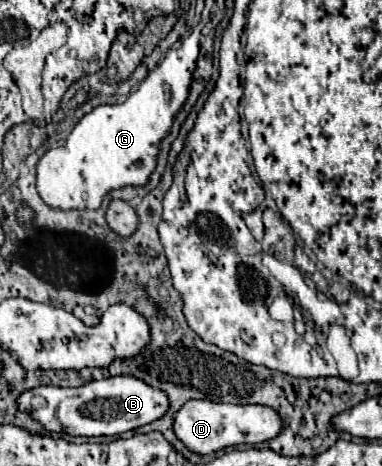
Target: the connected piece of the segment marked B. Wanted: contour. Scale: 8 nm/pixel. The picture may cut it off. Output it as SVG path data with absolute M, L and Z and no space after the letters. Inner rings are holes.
M115 376L89 382L79 388L55 388L39 386L19 398L19 408L27 410L35 420L39 420L49 432L67 432L73 436L115 436L121 432L135 430L139 426L151 424L163 418L169 410L169 396L149 386L147 382L133 376ZM39 396L45 400L45 406L33 408L31 400Z

